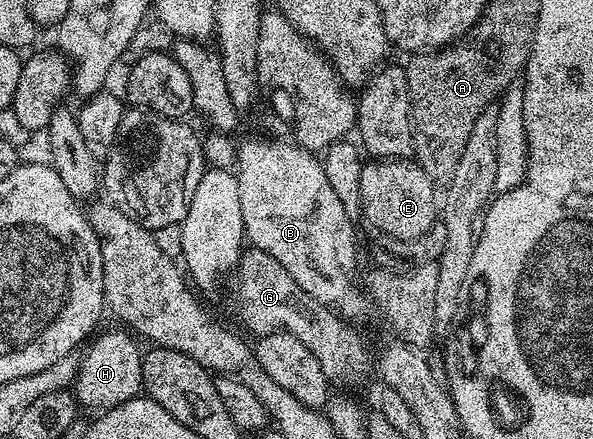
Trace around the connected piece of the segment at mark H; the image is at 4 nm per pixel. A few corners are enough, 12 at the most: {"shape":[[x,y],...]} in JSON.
{"shape":[[97,334],[81,356],[74,396],[112,408],[143,390],[137,340]]}

